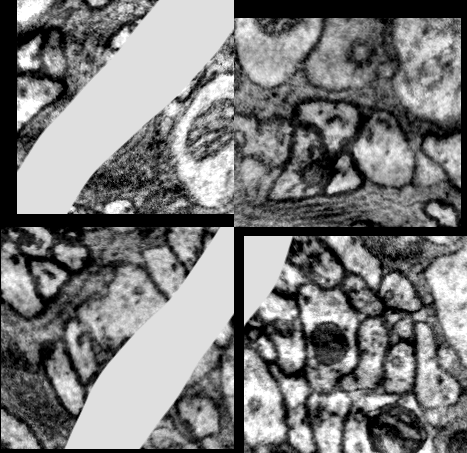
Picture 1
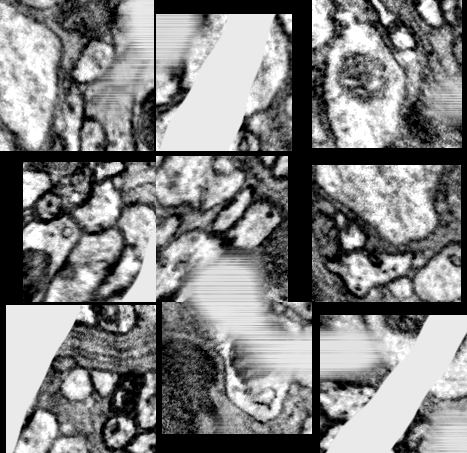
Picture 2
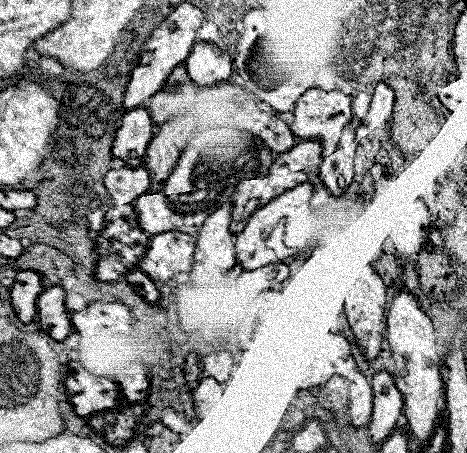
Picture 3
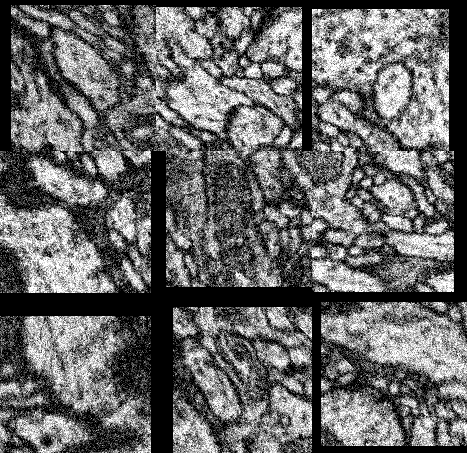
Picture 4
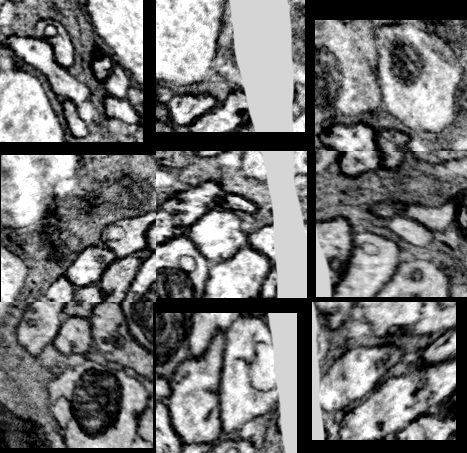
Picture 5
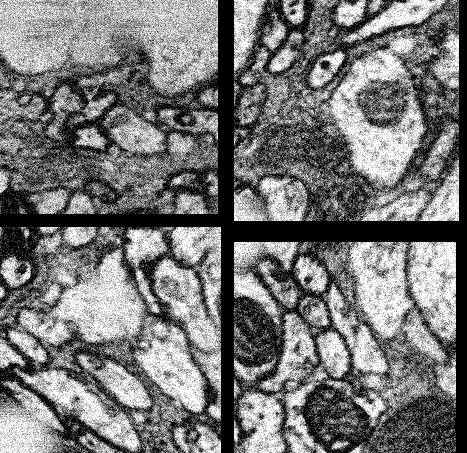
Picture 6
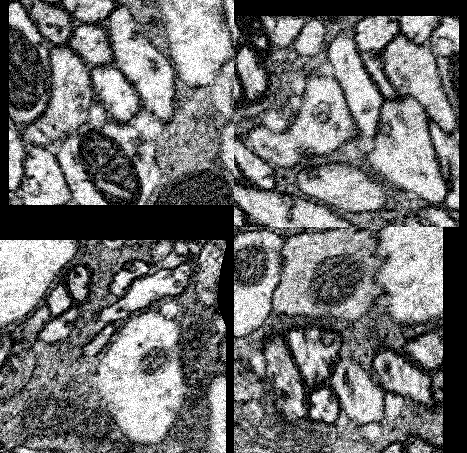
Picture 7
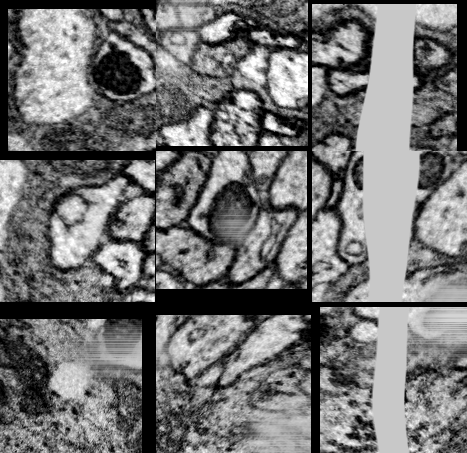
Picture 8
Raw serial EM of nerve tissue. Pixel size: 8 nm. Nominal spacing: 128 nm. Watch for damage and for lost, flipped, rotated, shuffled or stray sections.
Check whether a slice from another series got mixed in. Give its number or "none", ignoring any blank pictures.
4

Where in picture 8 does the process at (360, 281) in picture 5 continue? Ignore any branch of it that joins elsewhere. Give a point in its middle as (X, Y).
(427, 166)

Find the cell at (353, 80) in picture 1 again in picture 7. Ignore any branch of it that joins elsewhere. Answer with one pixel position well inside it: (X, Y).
(324, 271)

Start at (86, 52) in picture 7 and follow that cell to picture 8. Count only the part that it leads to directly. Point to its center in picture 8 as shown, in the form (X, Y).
(131, 226)

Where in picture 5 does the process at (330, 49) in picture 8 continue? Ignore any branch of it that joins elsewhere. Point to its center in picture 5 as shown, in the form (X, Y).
(357, 146)

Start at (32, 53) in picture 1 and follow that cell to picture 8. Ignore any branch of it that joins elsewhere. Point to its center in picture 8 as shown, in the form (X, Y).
(224, 29)

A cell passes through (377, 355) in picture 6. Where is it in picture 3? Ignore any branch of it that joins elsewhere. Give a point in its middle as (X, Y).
(172, 40)

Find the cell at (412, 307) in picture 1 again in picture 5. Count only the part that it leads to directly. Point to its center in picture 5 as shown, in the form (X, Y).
(88, 269)

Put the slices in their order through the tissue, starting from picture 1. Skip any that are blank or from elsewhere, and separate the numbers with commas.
1, 2, 6, 7, 5, 3, 8

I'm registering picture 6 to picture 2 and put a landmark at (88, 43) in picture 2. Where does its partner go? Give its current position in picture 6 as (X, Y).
(318, 260)

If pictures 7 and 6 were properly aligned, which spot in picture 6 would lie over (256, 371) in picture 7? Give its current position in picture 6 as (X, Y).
(45, 91)

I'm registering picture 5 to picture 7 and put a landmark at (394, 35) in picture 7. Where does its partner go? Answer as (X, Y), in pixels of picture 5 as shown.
(249, 256)

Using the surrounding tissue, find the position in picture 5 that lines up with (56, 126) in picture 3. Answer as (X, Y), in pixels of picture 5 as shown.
(39, 213)

